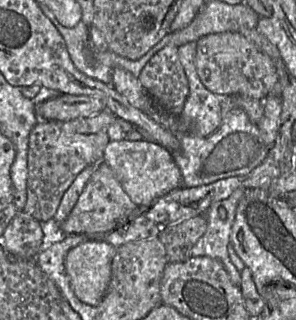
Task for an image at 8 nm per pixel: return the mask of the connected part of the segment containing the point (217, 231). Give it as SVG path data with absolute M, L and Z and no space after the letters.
M224 206L209 207L206 211L207 228L203 236L191 249L192 256L207 256L219 260L227 271L231 282L240 287L241 273L231 262L228 246L234 221L227 221Z

